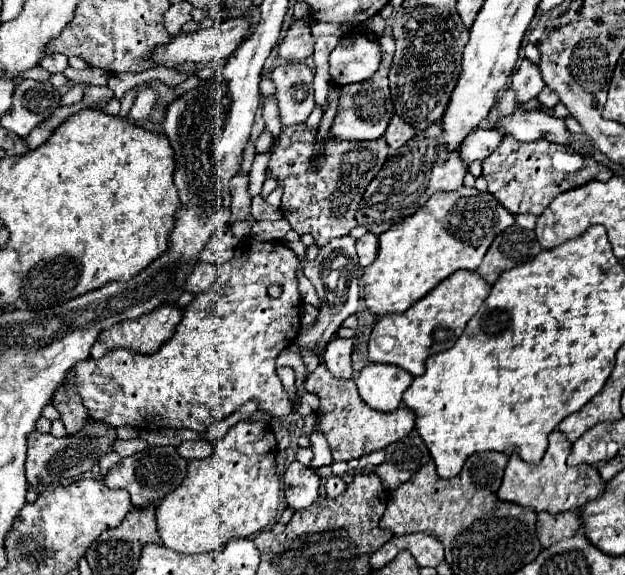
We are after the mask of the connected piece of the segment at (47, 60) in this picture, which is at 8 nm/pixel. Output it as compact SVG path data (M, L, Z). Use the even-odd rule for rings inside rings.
M51 54L51 56L45 56L39 64L41 64L47 72L57 74L57 72L63 72L63 70L67 68L67 56L63 56L63 54Z

